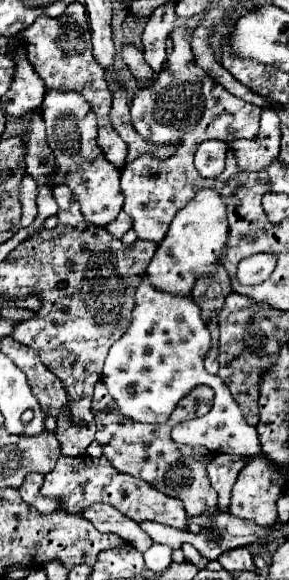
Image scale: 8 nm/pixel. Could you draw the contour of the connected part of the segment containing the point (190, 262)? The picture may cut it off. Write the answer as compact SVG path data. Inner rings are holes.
M201 189L197 195L175 215L165 239L159 243L147 271L157 289L191 295L193 281L201 275L213 273L215 263L221 259L221 247L227 239L227 208L221 195L214 189Z

